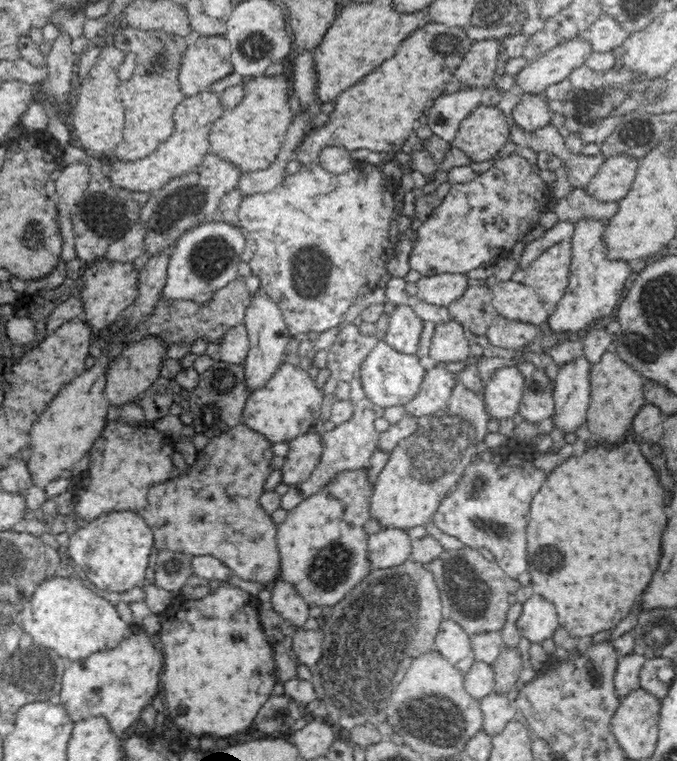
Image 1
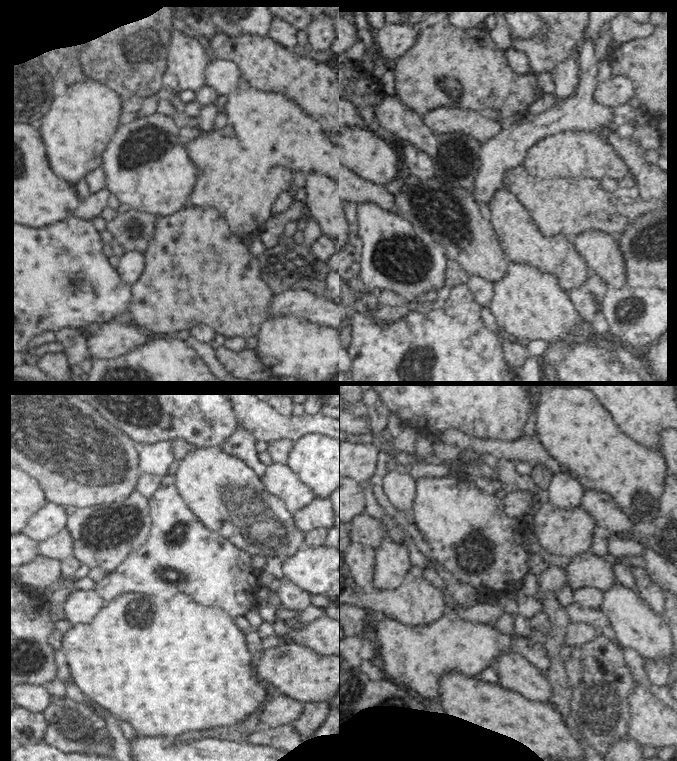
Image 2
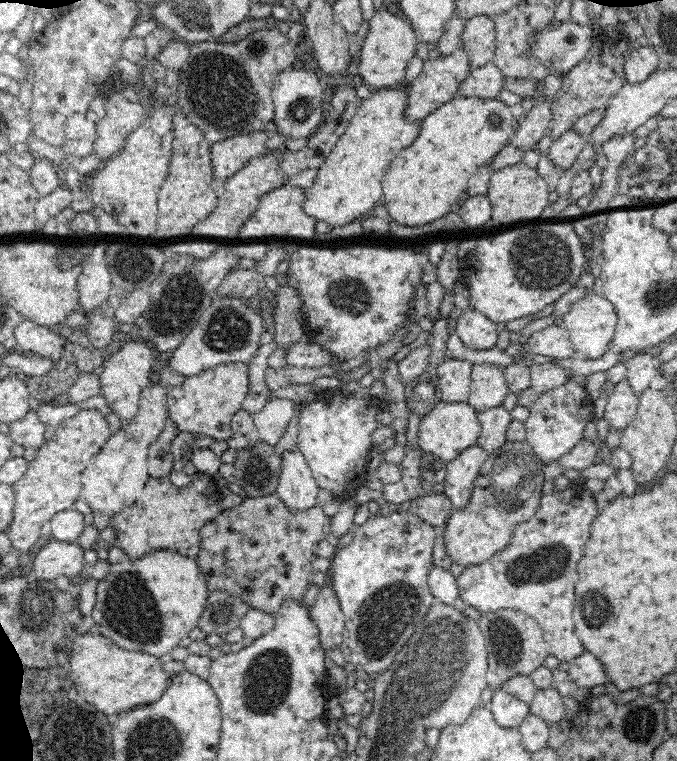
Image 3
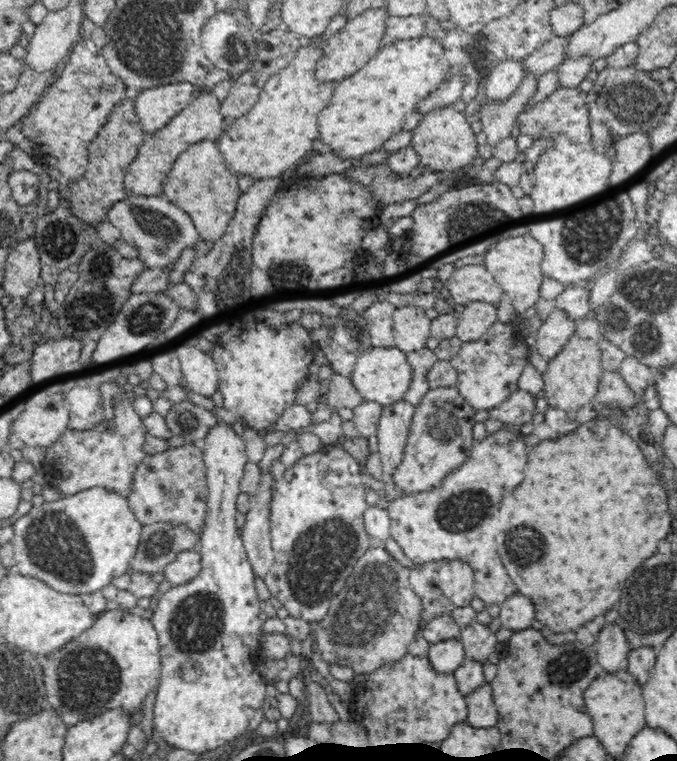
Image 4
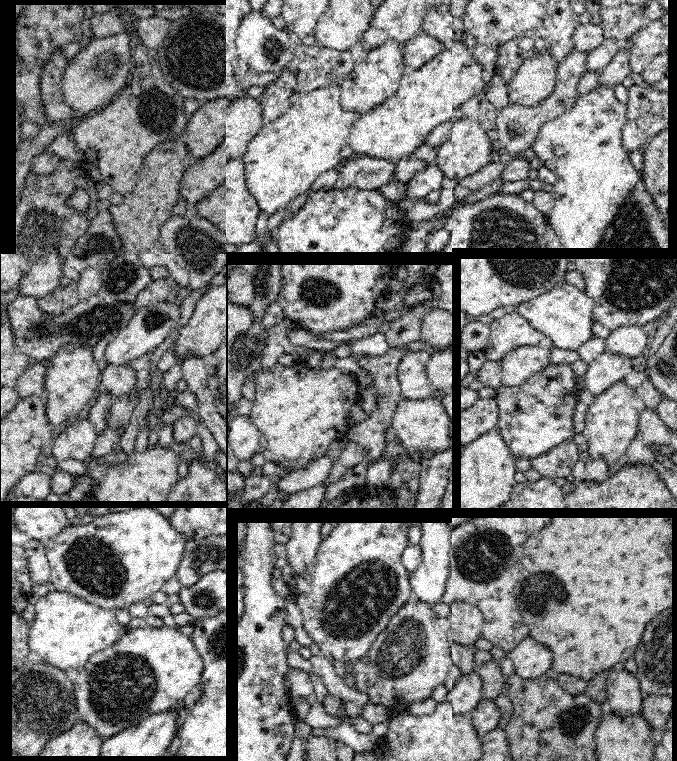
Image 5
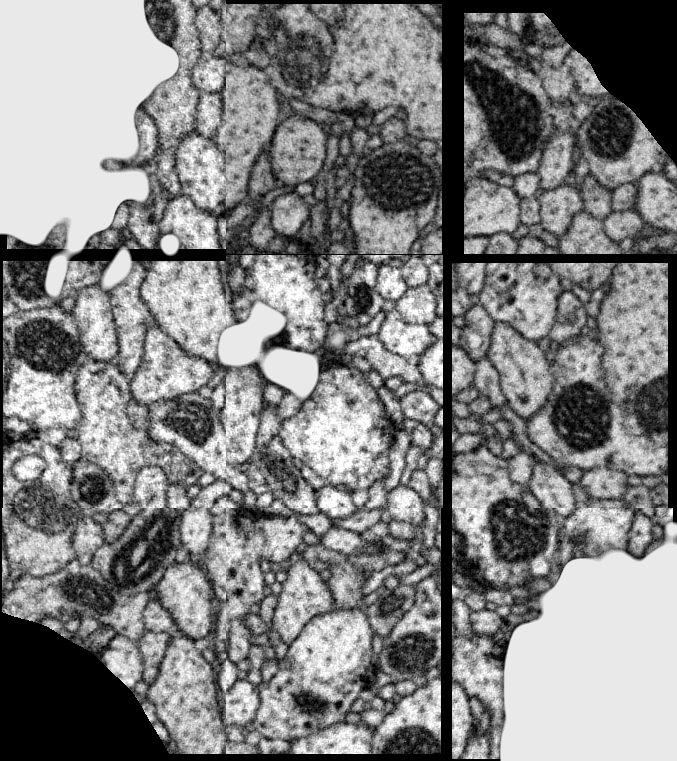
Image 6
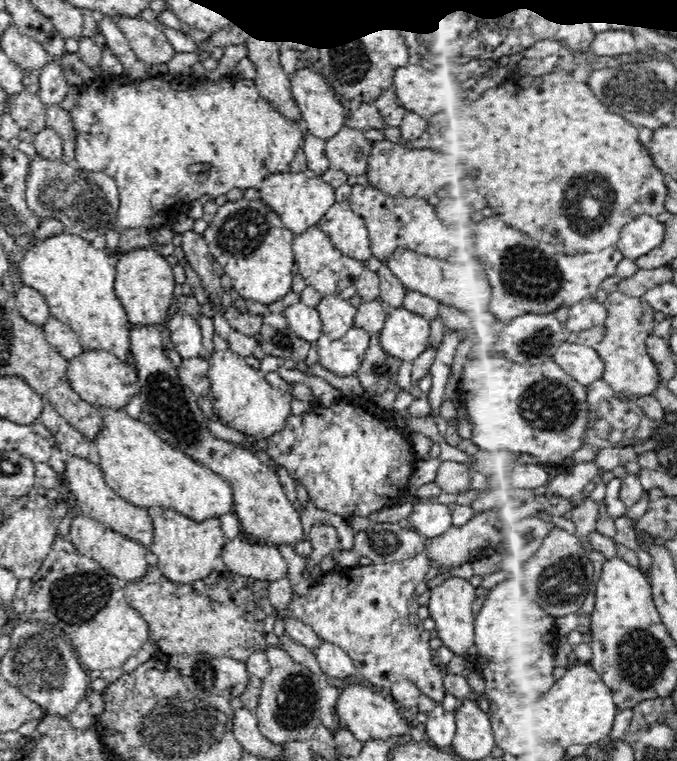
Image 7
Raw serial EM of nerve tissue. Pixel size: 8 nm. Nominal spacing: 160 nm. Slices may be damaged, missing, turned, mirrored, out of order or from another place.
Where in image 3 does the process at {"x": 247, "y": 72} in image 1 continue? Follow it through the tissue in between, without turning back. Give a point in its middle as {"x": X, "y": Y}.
{"x": 297, "y": 95}

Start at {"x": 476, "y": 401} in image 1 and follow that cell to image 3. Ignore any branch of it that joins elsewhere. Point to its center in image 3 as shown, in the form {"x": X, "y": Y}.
{"x": 495, "y": 422}

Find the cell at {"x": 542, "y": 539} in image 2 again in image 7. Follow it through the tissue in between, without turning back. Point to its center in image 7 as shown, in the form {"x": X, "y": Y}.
{"x": 144, "y": 278}

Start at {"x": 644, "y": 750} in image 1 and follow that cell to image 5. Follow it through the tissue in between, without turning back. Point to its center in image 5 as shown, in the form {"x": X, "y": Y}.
{"x": 625, "y": 746}

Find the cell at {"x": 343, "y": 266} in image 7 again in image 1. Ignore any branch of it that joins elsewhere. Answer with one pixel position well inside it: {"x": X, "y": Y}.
{"x": 516, "y": 301}

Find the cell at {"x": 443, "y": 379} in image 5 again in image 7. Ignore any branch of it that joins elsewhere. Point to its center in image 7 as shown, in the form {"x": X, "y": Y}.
{"x": 336, "y": 313}

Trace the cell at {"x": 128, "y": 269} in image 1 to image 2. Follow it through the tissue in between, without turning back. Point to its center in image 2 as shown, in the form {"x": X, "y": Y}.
{"x": 367, "y": 154}

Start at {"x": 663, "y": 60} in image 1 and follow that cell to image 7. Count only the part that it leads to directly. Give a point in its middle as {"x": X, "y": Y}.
{"x": 72, "y": 22}

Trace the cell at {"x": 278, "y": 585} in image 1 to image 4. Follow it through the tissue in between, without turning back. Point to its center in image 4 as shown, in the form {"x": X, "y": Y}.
{"x": 256, "y": 535}

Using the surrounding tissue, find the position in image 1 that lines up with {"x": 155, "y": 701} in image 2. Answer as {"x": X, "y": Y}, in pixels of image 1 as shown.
{"x": 636, "y": 541}

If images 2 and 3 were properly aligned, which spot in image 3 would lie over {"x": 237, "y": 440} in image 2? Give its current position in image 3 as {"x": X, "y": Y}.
{"x": 421, "y": 514}

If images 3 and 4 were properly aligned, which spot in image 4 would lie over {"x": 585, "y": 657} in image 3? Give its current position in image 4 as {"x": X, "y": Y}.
{"x": 516, "y": 601}

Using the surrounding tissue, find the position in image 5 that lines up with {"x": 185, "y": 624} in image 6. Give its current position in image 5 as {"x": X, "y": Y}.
{"x": 40, "y": 415}

